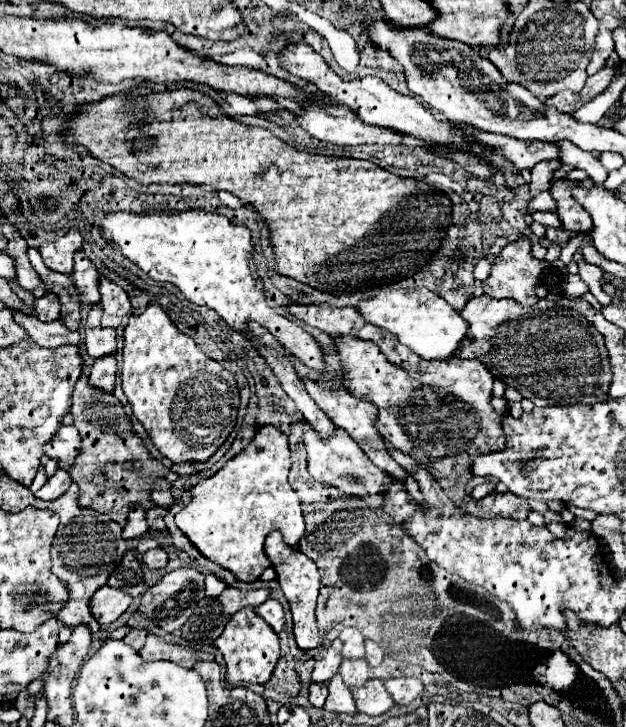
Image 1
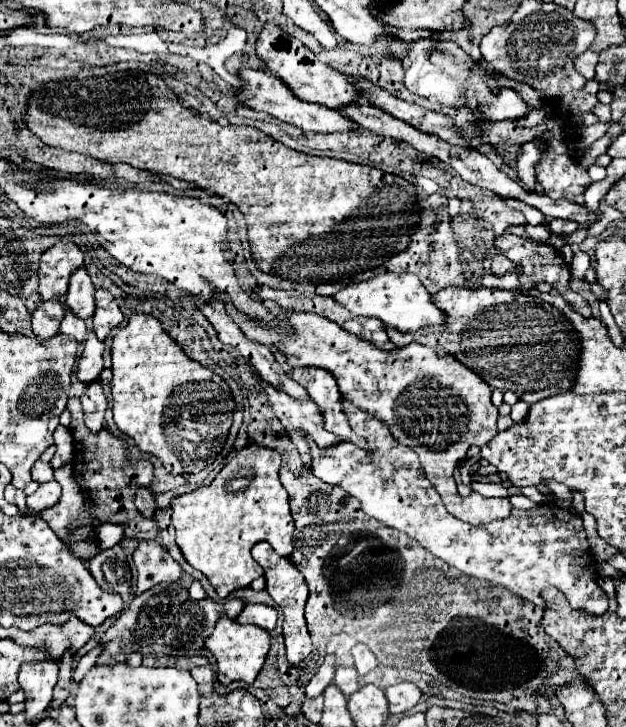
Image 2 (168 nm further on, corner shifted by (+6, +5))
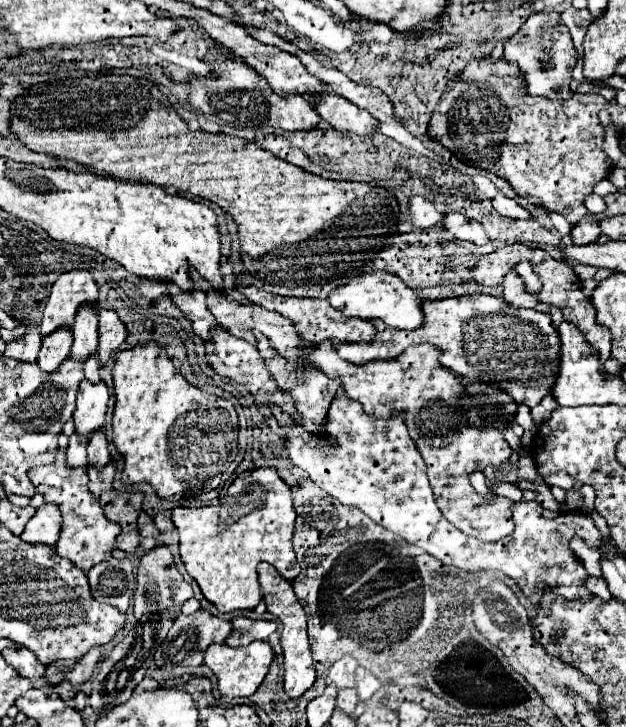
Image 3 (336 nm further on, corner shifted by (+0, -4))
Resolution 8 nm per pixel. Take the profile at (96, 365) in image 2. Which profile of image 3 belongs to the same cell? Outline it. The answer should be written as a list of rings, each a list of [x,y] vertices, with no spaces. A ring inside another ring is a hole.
[[[82,381],[76,397],[74,411],[74,427],[76,433],[84,439],[90,439],[92,433],[102,431],[106,425],[106,409],[108,409],[108,387],[106,383],[92,385],[90,381]]]

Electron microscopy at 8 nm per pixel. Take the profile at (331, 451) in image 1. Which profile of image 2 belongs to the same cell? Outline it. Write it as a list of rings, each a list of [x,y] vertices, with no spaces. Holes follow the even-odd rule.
[[[262,382],[262,388],[268,392],[268,398],[270,398],[270,404],[272,404],[276,416],[282,420],[284,428],[290,432],[290,438],[296,444],[306,470],[310,470],[310,454],[308,454],[306,436],[310,440],[314,440],[318,448],[330,448],[330,446],[342,442],[340,436],[326,432],[326,428],[322,424],[322,414],[318,412],[318,406],[312,400],[306,400],[306,402],[294,400],[288,394],[284,394],[282,390],[278,390],[266,382]]]

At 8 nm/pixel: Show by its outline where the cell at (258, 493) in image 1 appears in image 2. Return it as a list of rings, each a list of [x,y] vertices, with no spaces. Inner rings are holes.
[[[250,442],[208,486],[200,486],[170,502],[176,544],[184,558],[204,572],[220,598],[226,598],[232,590],[250,586],[262,574],[260,564],[250,556],[250,548],[256,542],[270,542],[280,556],[290,556],[292,552],[294,520],[288,508],[288,492],[278,478],[278,468],[278,450]]]

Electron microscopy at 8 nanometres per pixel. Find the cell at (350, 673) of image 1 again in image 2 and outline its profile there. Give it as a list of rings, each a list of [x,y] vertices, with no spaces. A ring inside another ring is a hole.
[[[338,666],[338,668],[336,668],[336,674],[334,674],[334,684],[342,690],[342,694],[344,694],[344,696],[350,696],[352,692],[356,692],[356,690],[360,688],[356,668]]]

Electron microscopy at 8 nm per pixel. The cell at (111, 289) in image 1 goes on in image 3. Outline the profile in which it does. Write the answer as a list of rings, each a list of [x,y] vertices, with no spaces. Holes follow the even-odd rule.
[[[100,309],[98,317],[100,317],[100,327],[98,327],[98,335],[100,335],[98,361],[104,367],[106,361],[110,359],[110,353],[116,351],[124,343],[126,327],[124,327],[124,323],[118,319],[118,315],[114,311]]]

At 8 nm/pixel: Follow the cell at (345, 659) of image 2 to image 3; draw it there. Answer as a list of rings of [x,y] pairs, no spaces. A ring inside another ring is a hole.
[[[344,655],[342,659],[338,659],[332,667],[330,667],[330,675],[328,681],[334,683],[338,689],[350,689],[356,685],[354,681],[354,671],[358,667],[358,661],[350,655]]]

